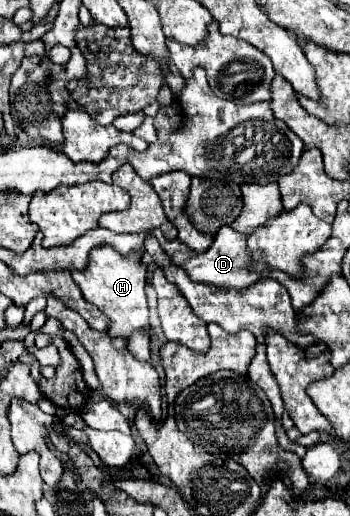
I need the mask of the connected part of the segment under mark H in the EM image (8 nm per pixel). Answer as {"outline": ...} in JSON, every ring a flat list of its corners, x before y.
{"outline":[[97,247,89,255,89,265,85,271,73,271,73,281,81,287,83,297,99,307,109,319,109,337,129,339,137,331,151,331,149,327,149,303,145,295,147,283,147,267,141,263,139,253,131,253,129,257,121,257,113,247]]}

